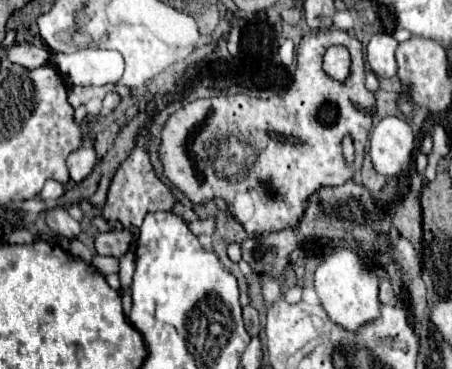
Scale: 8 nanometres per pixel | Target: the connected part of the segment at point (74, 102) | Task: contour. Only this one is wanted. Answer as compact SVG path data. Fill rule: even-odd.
M105 85L102 87L69 86L68 100L72 107L76 108L86 104L92 98L103 99L106 93L118 93L122 97L122 95L130 93L130 87L126 87L126 85Z

